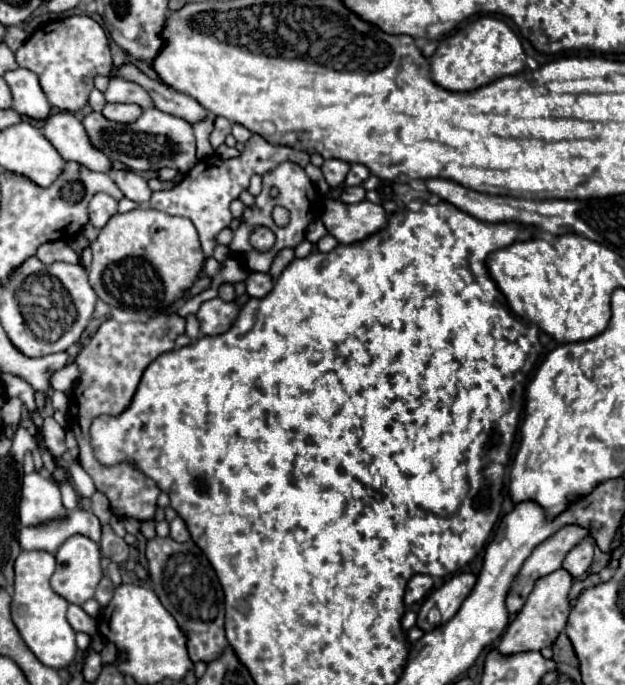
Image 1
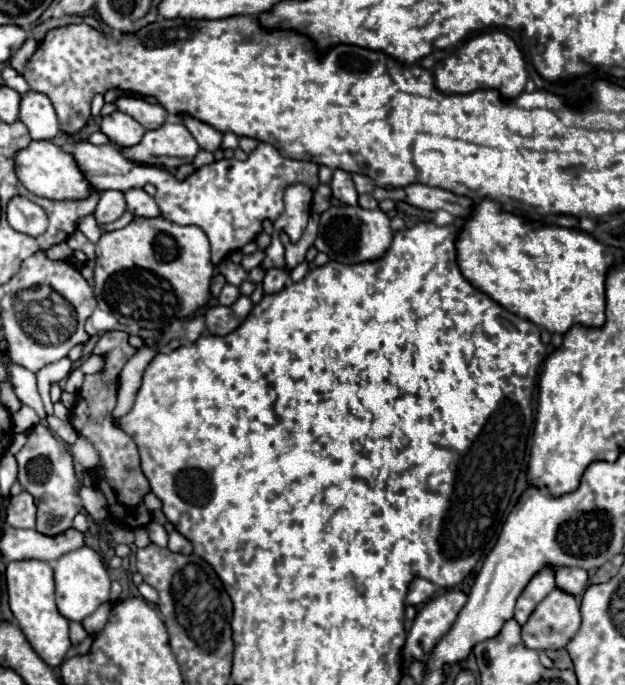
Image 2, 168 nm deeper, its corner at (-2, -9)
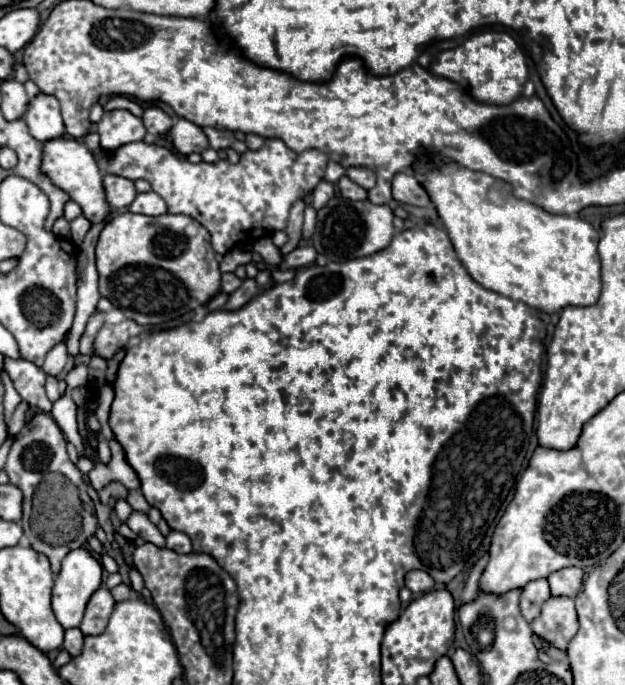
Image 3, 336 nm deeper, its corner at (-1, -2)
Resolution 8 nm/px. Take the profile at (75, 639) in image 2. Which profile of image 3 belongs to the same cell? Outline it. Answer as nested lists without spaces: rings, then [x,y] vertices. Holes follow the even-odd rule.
[[[77,627],[67,629],[67,631],[65,631],[65,643],[63,643],[63,647],[65,647],[71,655],[79,655],[79,651],[81,651],[81,647],[83,647],[83,633],[81,633],[81,629],[77,629]]]

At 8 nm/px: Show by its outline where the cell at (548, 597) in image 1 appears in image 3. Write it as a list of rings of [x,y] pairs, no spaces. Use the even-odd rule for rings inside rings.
[[[549,597],[541,607],[541,615],[533,619],[531,629],[557,649],[565,649],[579,629],[575,601],[571,597]]]

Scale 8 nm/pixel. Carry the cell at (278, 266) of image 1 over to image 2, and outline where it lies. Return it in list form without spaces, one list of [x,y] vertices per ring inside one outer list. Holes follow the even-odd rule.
[[[314,214],[314,216],[310,218],[310,222],[308,222],[308,226],[306,226],[306,230],[304,230],[304,234],[302,234],[302,238],[300,238],[296,244],[291,244],[287,234],[284,232],[280,233],[280,239],[286,248],[286,268],[288,268],[288,270],[292,270],[296,264],[304,262],[306,250],[308,250],[308,248],[314,244],[314,240],[316,240],[316,230],[318,230],[318,216]]]

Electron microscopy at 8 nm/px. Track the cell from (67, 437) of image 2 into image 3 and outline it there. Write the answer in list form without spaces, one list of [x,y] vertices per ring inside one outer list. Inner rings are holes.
[[[5,357],[5,371],[9,373],[17,393],[23,397],[23,401],[29,403],[29,407],[35,407],[43,413],[51,413],[53,403],[47,399],[47,393],[45,393],[47,375],[41,367],[25,359]]]

